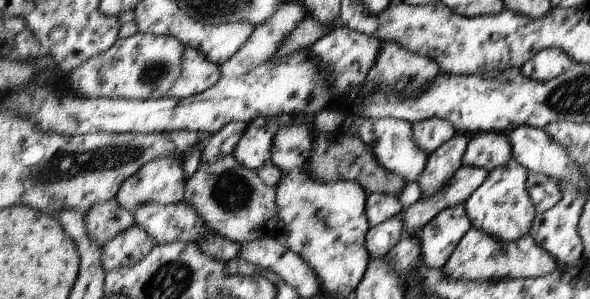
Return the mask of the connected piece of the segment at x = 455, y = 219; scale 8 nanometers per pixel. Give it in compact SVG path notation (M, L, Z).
M464 205L446 207L419 231L421 255L424 264L433 269L442 268L455 247L472 228Z

